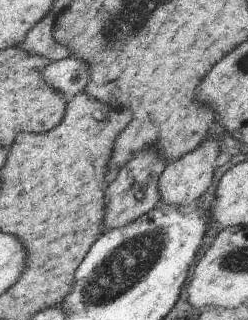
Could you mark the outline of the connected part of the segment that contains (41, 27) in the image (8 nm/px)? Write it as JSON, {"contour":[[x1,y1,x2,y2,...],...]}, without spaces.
{"contour":[[53,17,52,23,47,23,43,20,39,21,39,23,27,33,27,37,23,39,23,43,19,43,16,47,27,51,27,53,45,57,45,59,53,62,55,60,71,58,70,47,67,47,67,45,59,45,59,42,53,39,55,21,57,21,56,17]]}

